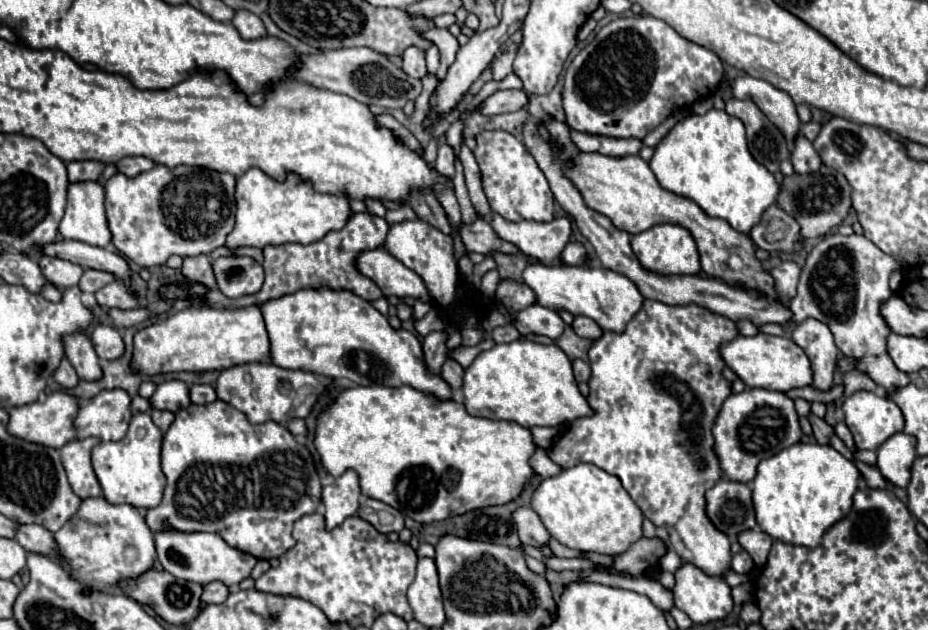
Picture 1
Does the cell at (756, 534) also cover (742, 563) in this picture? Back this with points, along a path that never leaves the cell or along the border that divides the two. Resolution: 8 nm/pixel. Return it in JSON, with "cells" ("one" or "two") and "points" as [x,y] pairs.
{"cells":"two","points":[[743,549],[746,550],[746,552],[748,552],[748,554],[750,554],[750,556],[752,557],[756,569]]}

